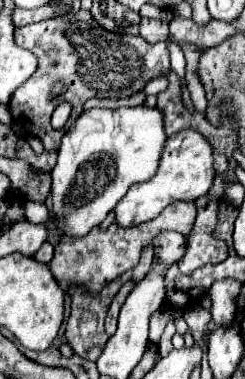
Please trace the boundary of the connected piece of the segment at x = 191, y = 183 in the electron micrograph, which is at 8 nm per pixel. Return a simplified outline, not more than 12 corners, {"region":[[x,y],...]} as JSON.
{"region":[[183,129],[153,179],[117,203],[119,227],[155,219],[173,201],[209,191],[211,145]]}

